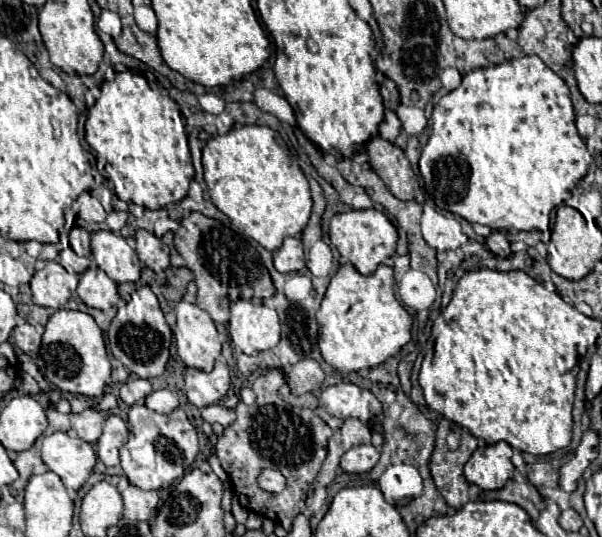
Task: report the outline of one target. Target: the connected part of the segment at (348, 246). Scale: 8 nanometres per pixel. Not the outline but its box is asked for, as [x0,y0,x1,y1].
[329,209,397,275]

